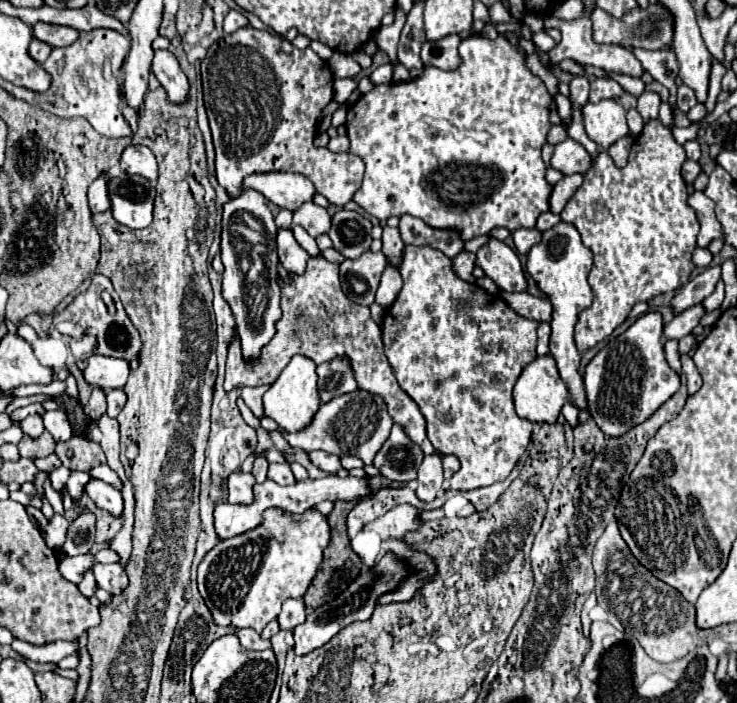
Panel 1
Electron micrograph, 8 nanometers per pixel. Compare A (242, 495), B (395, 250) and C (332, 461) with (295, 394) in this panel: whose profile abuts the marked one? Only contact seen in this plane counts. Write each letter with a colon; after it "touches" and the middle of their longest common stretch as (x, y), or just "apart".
A: apart
B: apart
C: apart

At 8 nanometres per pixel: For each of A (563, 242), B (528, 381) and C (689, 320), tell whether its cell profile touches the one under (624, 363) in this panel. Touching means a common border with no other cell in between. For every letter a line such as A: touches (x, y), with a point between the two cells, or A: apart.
A: touches (585, 394)
B: apart
C: touches (662, 333)

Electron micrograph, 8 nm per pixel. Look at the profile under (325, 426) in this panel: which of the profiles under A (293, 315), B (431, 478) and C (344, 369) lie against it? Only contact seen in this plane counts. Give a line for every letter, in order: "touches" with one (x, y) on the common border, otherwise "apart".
A: touches (382, 400)
B: apart
C: touches (340, 395)

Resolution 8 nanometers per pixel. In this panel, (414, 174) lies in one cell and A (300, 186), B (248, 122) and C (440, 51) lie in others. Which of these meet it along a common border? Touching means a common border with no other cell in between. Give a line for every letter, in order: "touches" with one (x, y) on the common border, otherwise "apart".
A: apart
B: touches (363, 172)
C: touches (449, 70)

